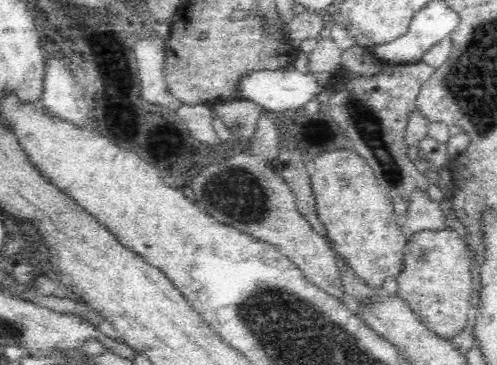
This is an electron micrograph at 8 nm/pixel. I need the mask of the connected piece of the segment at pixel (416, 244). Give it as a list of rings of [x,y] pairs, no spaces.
[[[453,228],[419,232],[405,246],[405,266],[395,278],[396,297],[434,336],[452,339],[467,325],[472,289],[470,266],[466,247]]]

